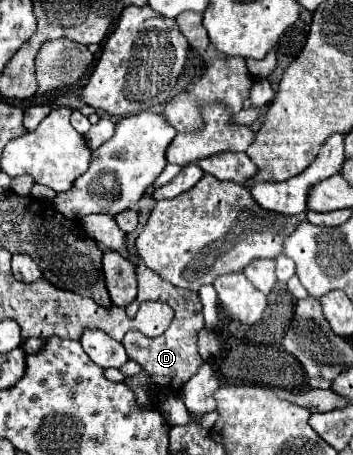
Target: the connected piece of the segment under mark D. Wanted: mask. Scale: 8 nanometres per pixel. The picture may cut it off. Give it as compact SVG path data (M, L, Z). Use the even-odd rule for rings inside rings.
M145 263L137 265L137 279L139 279L137 299L125 307L129 317L135 317L141 301L149 301L149 299L163 301L175 311L175 317L163 335L151 339L151 337L145 337L141 331L129 331L123 339L123 347L129 355L129 359L143 365L143 373L127 377L125 383L131 385L131 389L135 389L139 403L155 405L157 401L161 401L163 395L173 393L173 391L179 393L179 389L185 385L185 381L189 381L189 377L195 375L197 369L203 365L203 359L199 357L199 351L197 351L197 333L203 329L203 313L201 313L203 305L201 305L199 293L185 291L185 289L171 285L159 273L151 271Z

